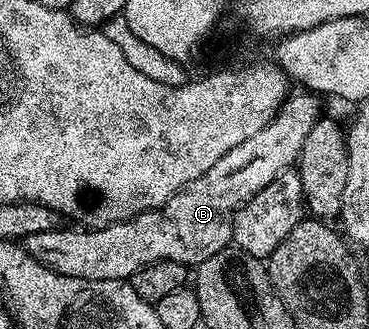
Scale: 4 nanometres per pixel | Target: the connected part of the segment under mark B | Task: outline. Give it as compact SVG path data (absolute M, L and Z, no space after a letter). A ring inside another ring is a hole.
M312 91L297 92L285 98L280 111L274 115L273 121L267 127L263 127L263 131L258 131L251 139L243 139L239 147L231 147L231 151L227 151L227 155L223 155L223 159L219 159L219 163L215 163L211 171L199 175L199 179L180 189L174 197L167 199L167 203L163 203L158 209L140 213L126 221L111 223L102 229L58 227L51 231L29 233L23 239L25 252L57 273L92 281L103 279L129 281L138 271L151 263L177 261L186 267L196 267L207 259L211 259L211 255L219 255L219 251L230 248L233 239L233 214L255 194L263 191L263 187L267 187L271 179L278 177L284 169L290 168L300 158L303 139L307 139L311 127L315 127L315 123L323 116L322 98L318 94Z

